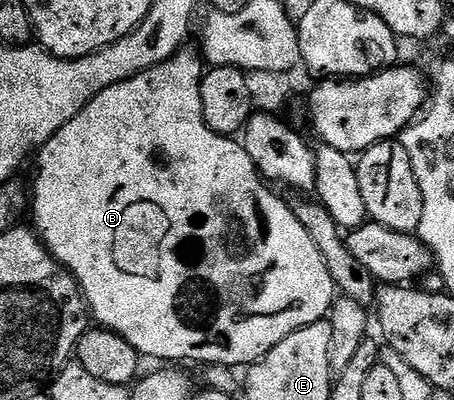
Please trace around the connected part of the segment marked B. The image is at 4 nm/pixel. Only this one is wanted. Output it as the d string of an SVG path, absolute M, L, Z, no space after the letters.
M181 50L166 62L102 90L102 94L93 98L73 120L58 130L58 134L44 143L38 152L40 165L36 168L36 185L30 188L31 223L36 235L47 244L52 257L76 277L84 292L84 300L88 303L91 319L99 327L109 328L126 338L126 342L130 342L130 346L134 346L141 357L153 356L156 360L164 360L160 362L193 360L199 366L251 366L274 350L282 338L323 319L335 301L335 284L310 234L306 234L306 229L302 227L302 222L298 222L291 207L287 203L283 204L271 192L273 189L262 179L256 163L250 154L246 154L243 143L231 136L220 136L210 130L210 126L206 126L200 93L206 64L199 51L188 51Z

